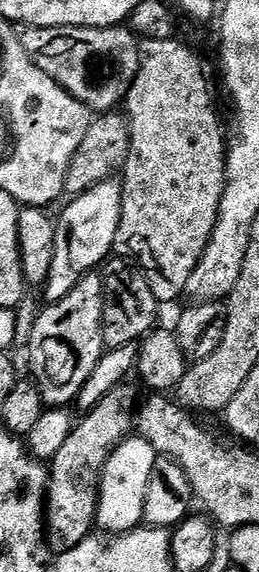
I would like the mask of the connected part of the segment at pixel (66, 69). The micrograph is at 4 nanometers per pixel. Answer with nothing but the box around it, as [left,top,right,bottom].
[20,26,141,112]

